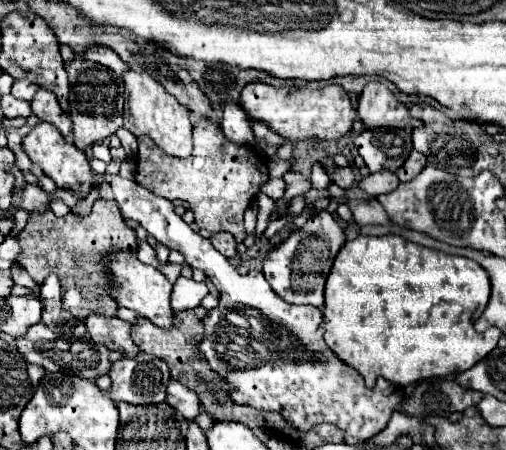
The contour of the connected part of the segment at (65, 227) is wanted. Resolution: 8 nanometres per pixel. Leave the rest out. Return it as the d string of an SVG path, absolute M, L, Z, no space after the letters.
M96 200L92 214L54 216L52 210L44 214L30 214L26 228L16 236L20 242L20 254L16 262L26 268L36 284L42 284L48 274L56 274L62 284L62 308L74 318L84 320L88 312L102 312L106 316L116 314L116 300L110 296L110 276L104 268L106 252L130 250L136 252L136 232L126 226L118 204L114 200Z

